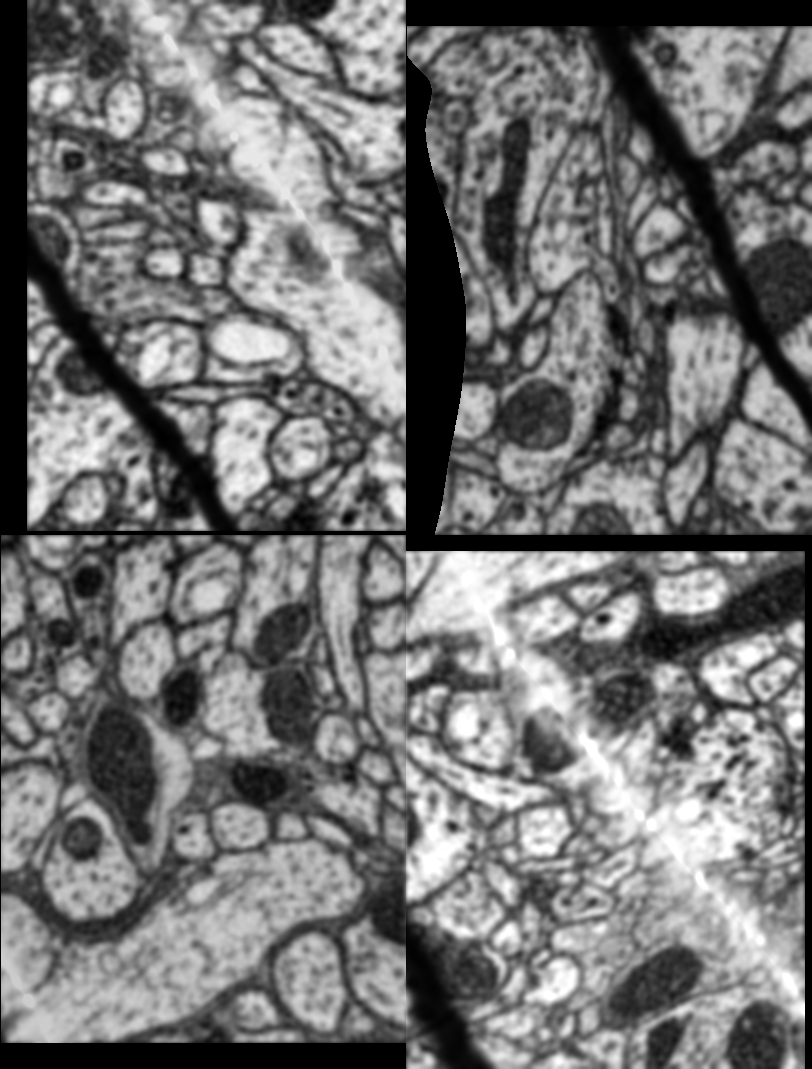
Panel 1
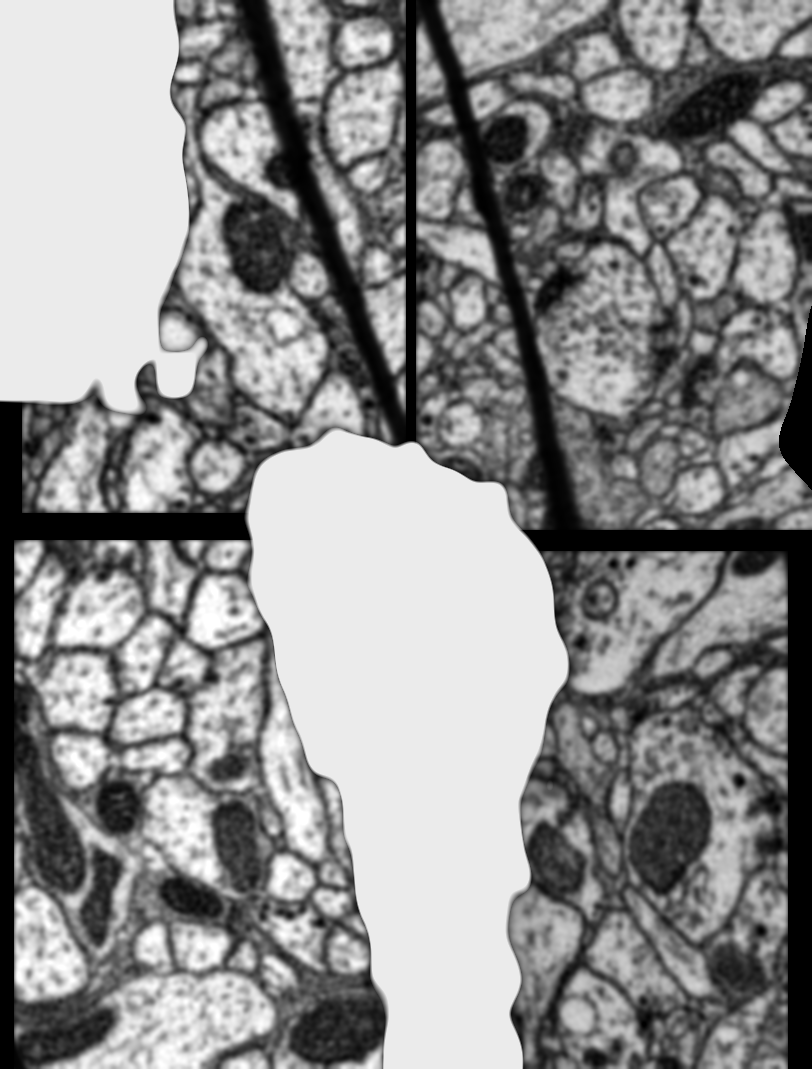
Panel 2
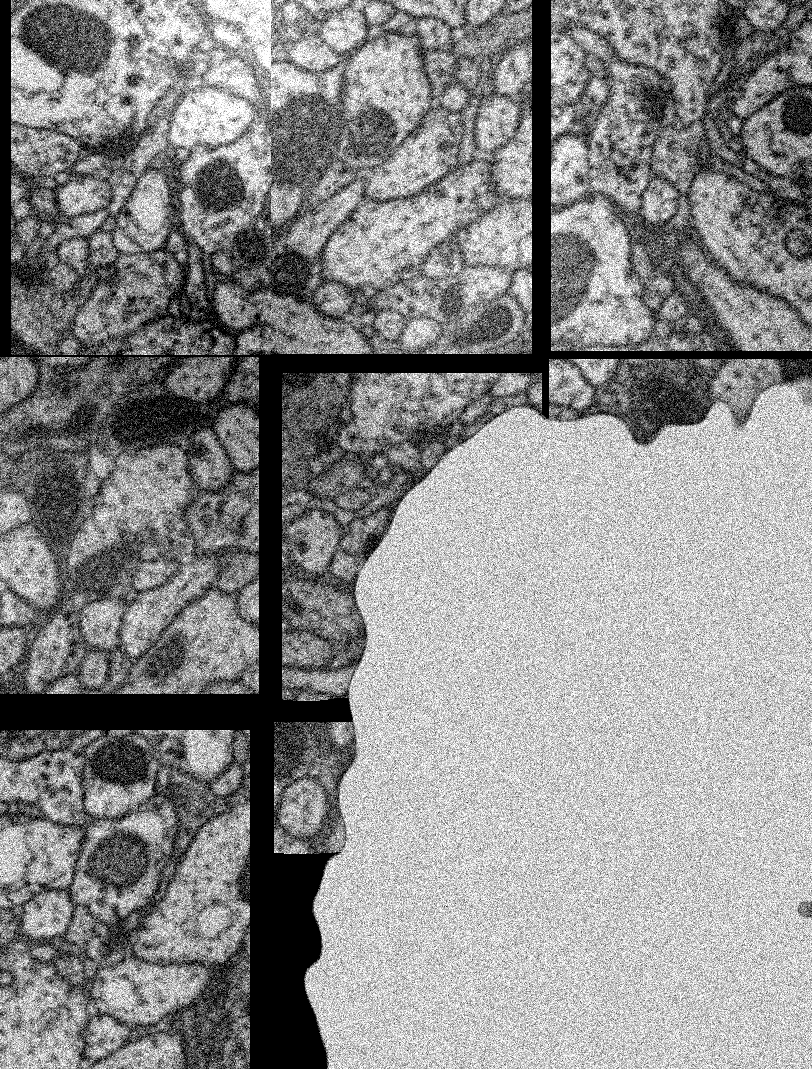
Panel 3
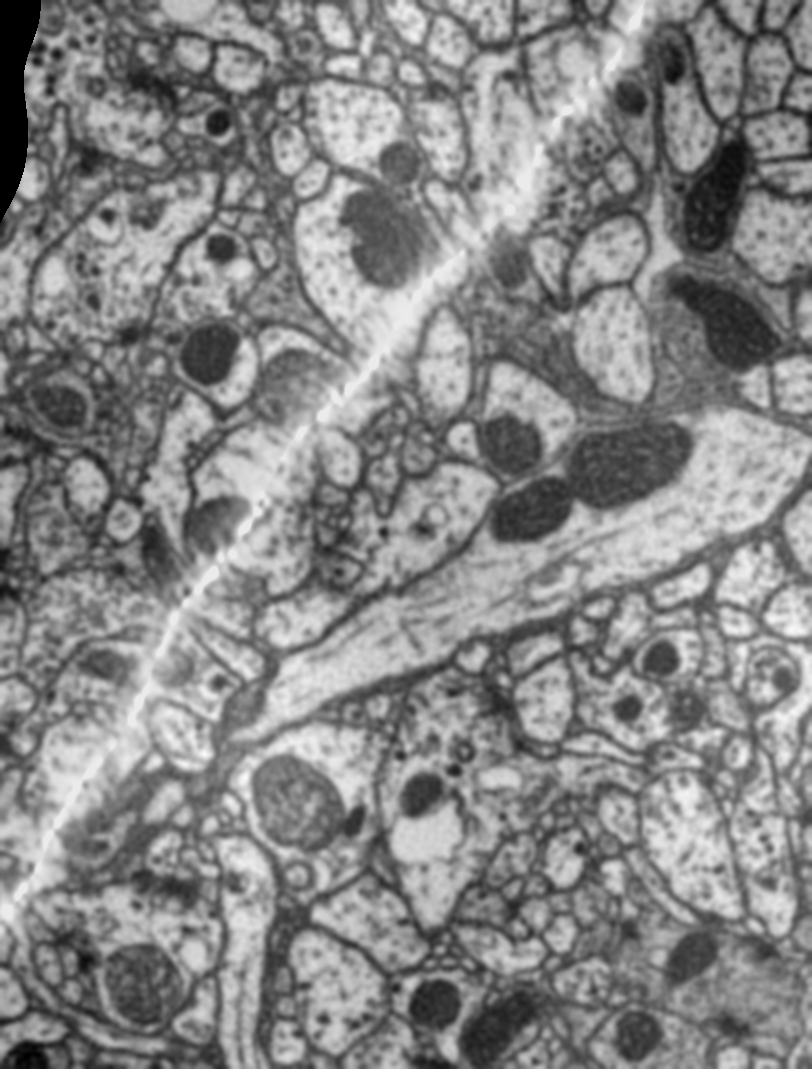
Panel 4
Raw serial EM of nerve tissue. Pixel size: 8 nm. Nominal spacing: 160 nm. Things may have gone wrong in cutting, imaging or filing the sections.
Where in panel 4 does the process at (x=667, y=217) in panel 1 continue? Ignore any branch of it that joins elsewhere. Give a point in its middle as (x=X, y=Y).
(x=311, y=796)

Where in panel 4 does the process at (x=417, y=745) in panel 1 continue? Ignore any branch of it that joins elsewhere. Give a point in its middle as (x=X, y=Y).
(x=618, y=812)

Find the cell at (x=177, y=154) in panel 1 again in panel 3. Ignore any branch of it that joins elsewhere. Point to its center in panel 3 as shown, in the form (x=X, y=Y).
(x=345, y=30)

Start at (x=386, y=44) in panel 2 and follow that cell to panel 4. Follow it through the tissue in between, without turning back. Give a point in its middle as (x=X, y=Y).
(x=546, y=5)

